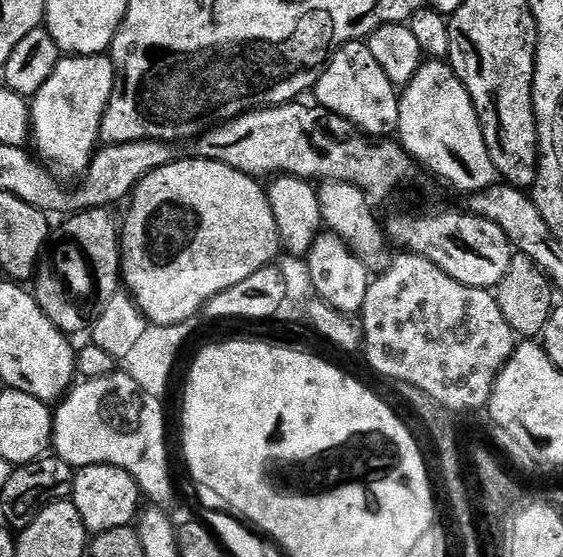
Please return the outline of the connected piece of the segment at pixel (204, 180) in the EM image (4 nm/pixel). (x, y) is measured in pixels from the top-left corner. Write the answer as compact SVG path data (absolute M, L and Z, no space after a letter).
M193 157L193 159L180 159L177 158L175 161L168 163L162 169L158 169L154 173L150 173L147 177L141 181L135 191L132 192L130 196L130 204L132 203L132 208L128 211L128 221L122 225L122 279L126 284L127 290L131 292L134 296L136 303L139 304L141 311L143 311L144 315L147 316L149 322L151 324L156 324L158 326L170 326L175 323L186 322L188 319L196 319L197 316L203 312L204 307L208 302L211 301L214 296L218 293L222 293L226 289L230 289L234 285L238 285L238 281L246 281L246 277L250 277L254 273L258 273L258 269L262 269L263 267L275 264L277 262L278 256L276 254L282 251L282 240L279 235L278 225L275 223L274 213L272 212L272 207L270 205L270 201L268 200L265 188L262 186L259 187L257 180L253 178L251 175L243 175L241 171L238 169L234 169L230 165L226 165L225 163L220 163L217 159L201 159L199 157Z

